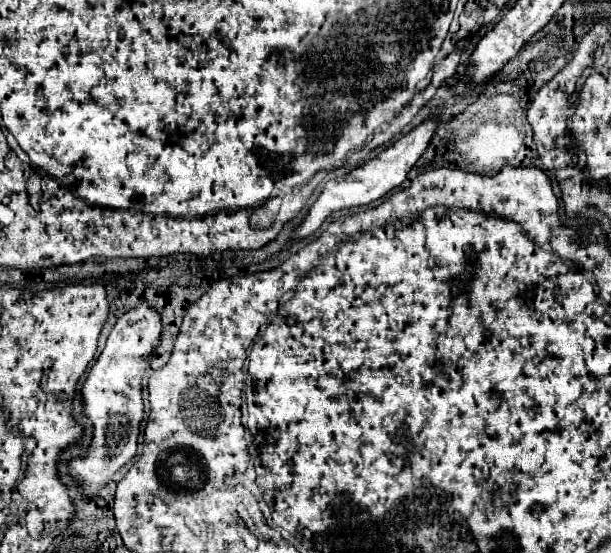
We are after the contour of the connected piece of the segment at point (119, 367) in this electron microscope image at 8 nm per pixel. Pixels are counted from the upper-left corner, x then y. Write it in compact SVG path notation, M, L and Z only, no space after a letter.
M147 301L135 305L115 323L107 345L89 377L83 385L83 405L85 415L95 427L95 439L89 447L89 455L73 459L69 463L71 477L83 485L85 493L95 493L109 483L111 475L119 471L137 453L139 423L143 419L143 399L141 399L141 377L149 367L149 357L159 345L163 331L161 315Z

